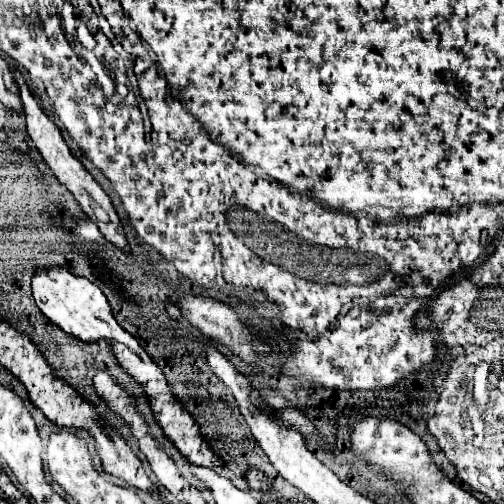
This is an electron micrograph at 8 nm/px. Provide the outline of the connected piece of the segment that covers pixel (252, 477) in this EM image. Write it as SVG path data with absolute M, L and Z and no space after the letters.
M248 470L248 472L246 472L246 480L248 480L248 484L250 484L252 488L262 490L262 492L270 490L270 484L272 484L264 474L260 474L260 472L256 472L256 470Z

